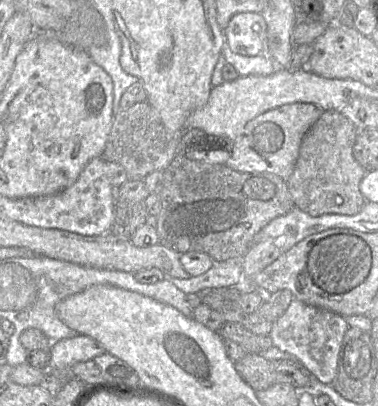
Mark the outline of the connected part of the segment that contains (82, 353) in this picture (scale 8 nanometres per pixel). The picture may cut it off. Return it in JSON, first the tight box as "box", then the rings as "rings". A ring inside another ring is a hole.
{"box":[48,334,106,382],"rings":[[[84,334],[52,342],[48,352],[50,363],[48,375],[57,379],[57,382],[67,381],[67,369],[78,362],[93,360],[106,352],[104,347]]]}

